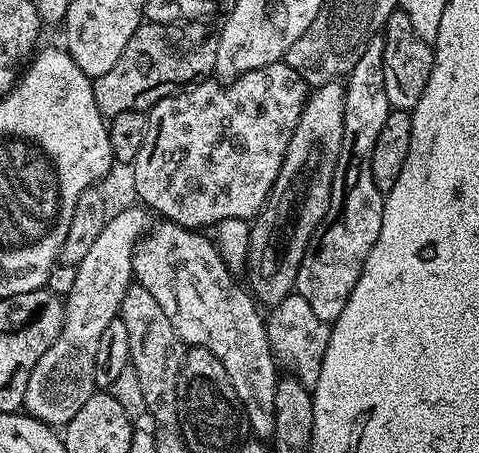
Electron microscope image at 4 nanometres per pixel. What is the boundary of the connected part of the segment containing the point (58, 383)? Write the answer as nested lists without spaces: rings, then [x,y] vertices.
[[[135,204],[126,208],[124,212],[119,212],[118,216],[107,219],[89,252],[75,265],[74,288],[70,288],[66,296],[62,332],[58,340],[50,344],[42,360],[34,364],[34,372],[29,373],[30,380],[26,384],[23,409],[30,412],[33,418],[39,418],[41,422],[47,422],[53,428],[63,428],[67,422],[74,420],[74,415],[82,409],[82,404],[86,404],[86,400],[90,400],[90,396],[97,393],[94,372],[102,332],[106,332],[106,324],[110,324],[110,320],[118,317],[124,294],[128,287],[133,285],[132,251],[135,250],[136,243],[140,241],[149,225],[148,217],[150,217],[149,211],[143,205]]]

